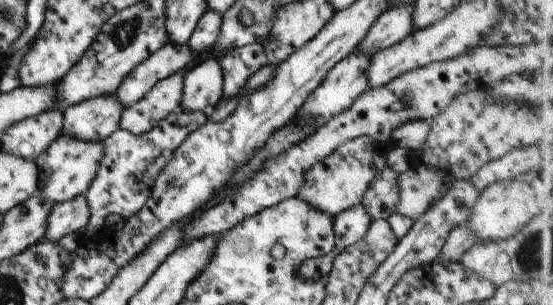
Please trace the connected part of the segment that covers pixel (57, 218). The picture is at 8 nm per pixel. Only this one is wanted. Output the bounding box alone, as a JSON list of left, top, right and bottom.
[45,194,90,242]

